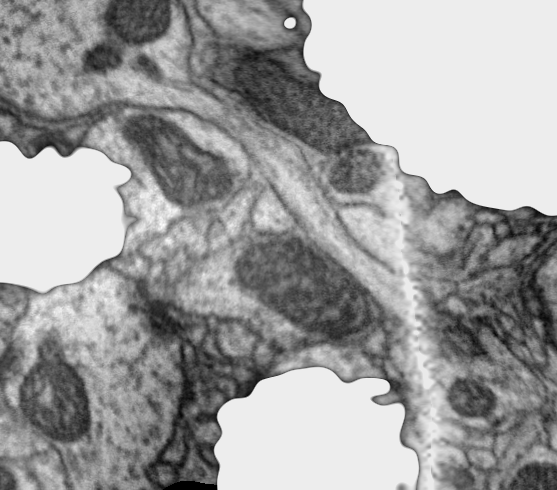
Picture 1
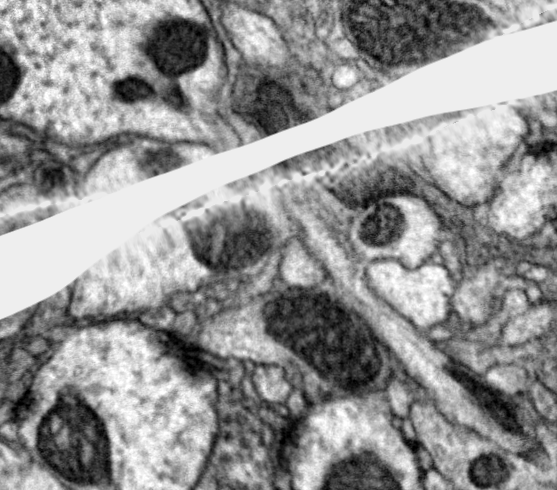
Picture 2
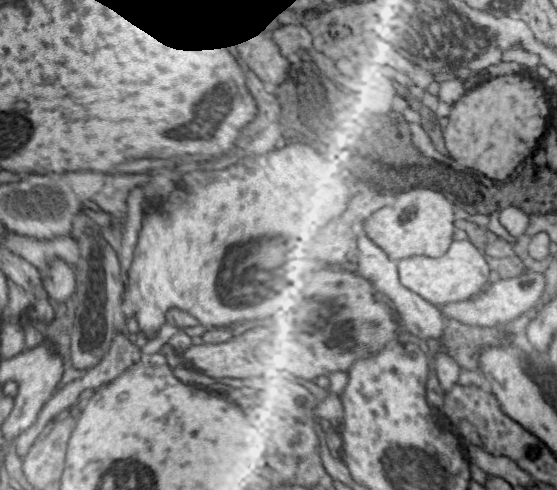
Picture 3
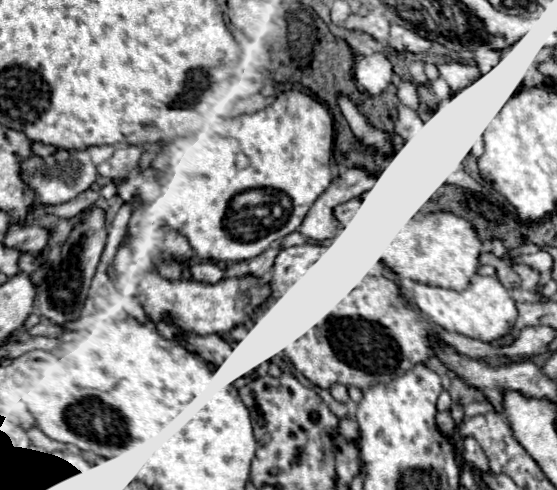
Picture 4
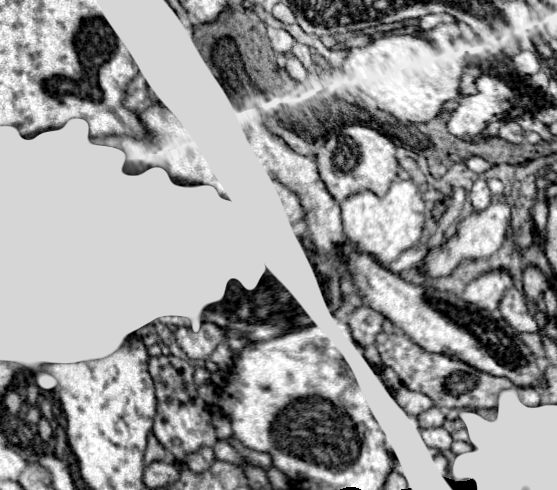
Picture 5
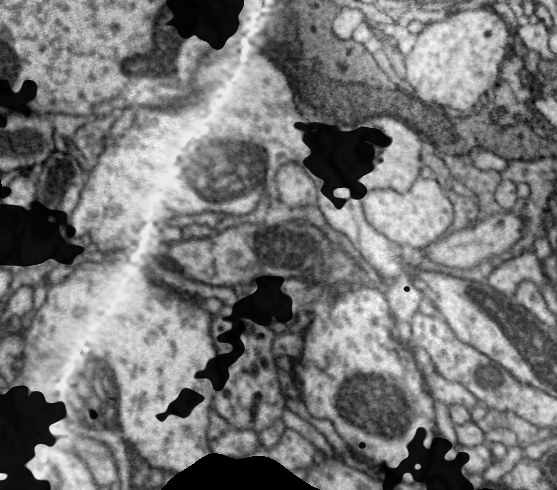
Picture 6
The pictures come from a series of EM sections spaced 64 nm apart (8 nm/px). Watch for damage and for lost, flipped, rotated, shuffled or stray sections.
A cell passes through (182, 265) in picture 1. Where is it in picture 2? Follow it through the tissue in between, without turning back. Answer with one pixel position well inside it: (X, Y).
(211, 309)

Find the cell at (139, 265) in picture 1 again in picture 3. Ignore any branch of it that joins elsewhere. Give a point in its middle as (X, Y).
(181, 342)

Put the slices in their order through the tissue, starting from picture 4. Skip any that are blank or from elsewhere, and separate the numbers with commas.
4, 3, 6, 5, 2, 1

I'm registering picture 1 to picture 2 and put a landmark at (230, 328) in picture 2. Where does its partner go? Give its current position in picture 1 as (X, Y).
(194, 279)

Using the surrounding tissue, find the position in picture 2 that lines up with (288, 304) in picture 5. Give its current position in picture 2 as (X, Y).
(350, 353)

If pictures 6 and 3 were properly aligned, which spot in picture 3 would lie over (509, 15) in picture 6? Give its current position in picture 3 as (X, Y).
(543, 82)

